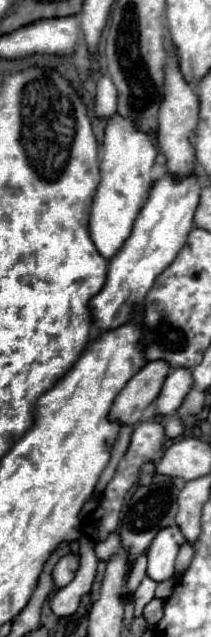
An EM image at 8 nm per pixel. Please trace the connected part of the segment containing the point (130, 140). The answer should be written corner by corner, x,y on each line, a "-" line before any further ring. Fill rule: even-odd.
113,115
105,127
105,139
101,147
101,181
93,199
91,217
89,217
89,233
97,247
97,251
111,259
129,237
133,229
133,219
137,219
141,211
141,203
145,203
145,195
151,187
151,167
157,157
157,147
153,139
135,129
133,119
125,119

